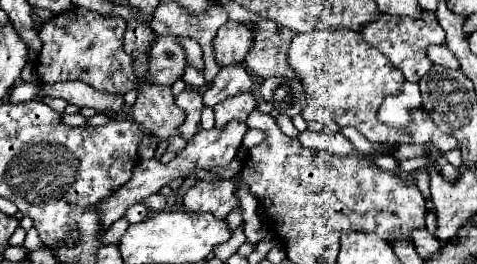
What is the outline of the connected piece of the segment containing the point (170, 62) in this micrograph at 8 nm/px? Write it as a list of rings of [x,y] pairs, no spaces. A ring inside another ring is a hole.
[[[157,37],[151,45],[149,59],[149,75],[147,81],[155,81],[157,85],[171,87],[177,79],[183,77],[187,69],[185,49],[177,43],[175,37]]]

